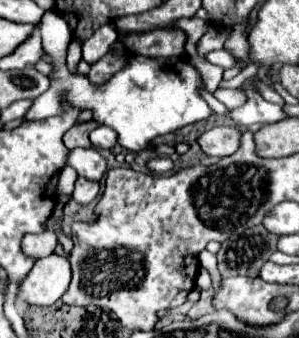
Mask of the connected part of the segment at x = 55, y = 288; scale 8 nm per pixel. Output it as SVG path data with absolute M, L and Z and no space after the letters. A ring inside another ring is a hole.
M57 253L43 257L35 263L29 275L23 279L19 287L19 299L29 305L49 307L57 303L67 291L71 281L71 265L69 259Z

